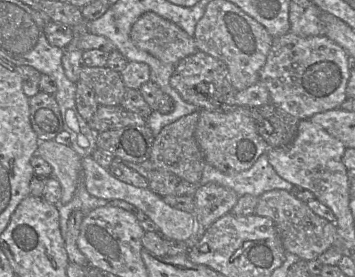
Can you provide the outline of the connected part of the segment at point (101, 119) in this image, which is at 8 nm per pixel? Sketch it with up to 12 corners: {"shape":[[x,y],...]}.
{"shape":[[99,105],[87,121],[98,133],[147,125],[120,105]]}

